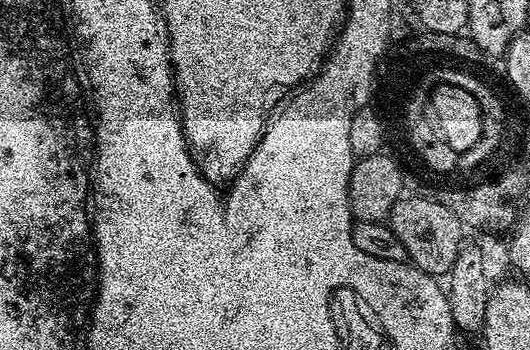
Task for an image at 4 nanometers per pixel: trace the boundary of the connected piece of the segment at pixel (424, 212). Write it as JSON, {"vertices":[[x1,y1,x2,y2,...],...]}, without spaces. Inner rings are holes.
{"vertices":[[401,196,392,208,390,224,394,235,402,239,402,247,406,247,408,261,417,265,421,273,451,274,454,263,465,244,466,229,450,210,442,207,439,199,432,198,431,201,428,197]]}

